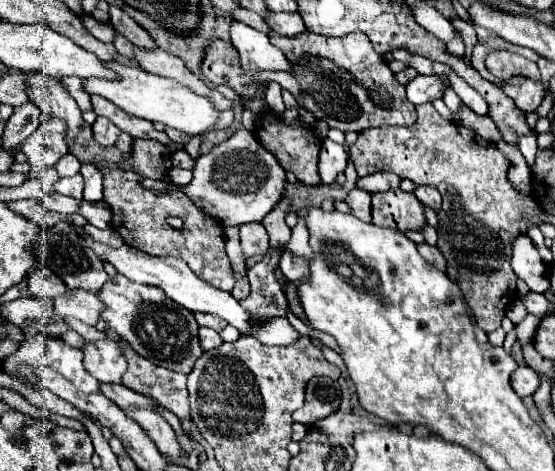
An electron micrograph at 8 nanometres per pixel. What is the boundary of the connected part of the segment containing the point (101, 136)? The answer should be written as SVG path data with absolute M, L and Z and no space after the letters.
M97 117L97 121L93 123L93 137L99 145L103 147L111 147L115 145L117 137L119 137L119 129L107 119L107 117Z

